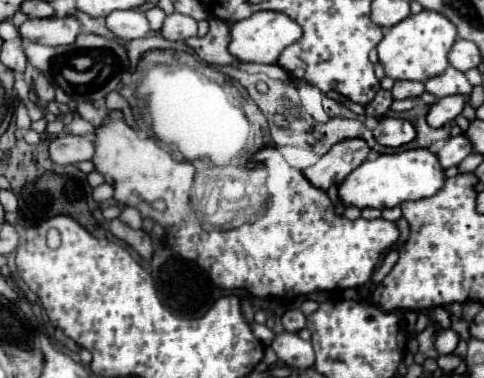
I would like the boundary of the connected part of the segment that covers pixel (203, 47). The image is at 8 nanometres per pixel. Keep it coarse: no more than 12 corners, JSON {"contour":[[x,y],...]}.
{"contour":[[210,18],[204,38],[186,44],[214,66],[234,64],[228,52],[230,30],[226,22]]}

